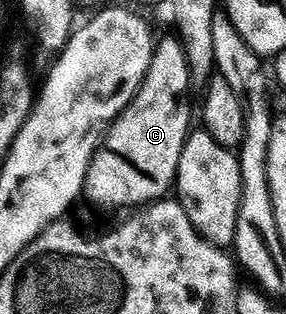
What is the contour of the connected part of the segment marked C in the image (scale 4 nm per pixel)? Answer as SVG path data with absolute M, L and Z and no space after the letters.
M177 35L166 36L157 41L154 49L154 57L152 58L152 66L148 66L148 74L144 78L144 82L140 86L140 90L136 94L136 98L128 105L126 109L115 120L109 132L106 133L104 147L94 155L94 161L90 164L90 169L86 175L86 184L84 187L84 196L91 200L98 208L126 208L125 210L133 210L141 208L143 204L153 204L155 200L160 200L171 195L172 189L175 187L178 179L178 167L180 166L180 158L184 154L184 146L186 139L190 137L192 125L190 125L190 60L186 57L188 48L183 44Z

